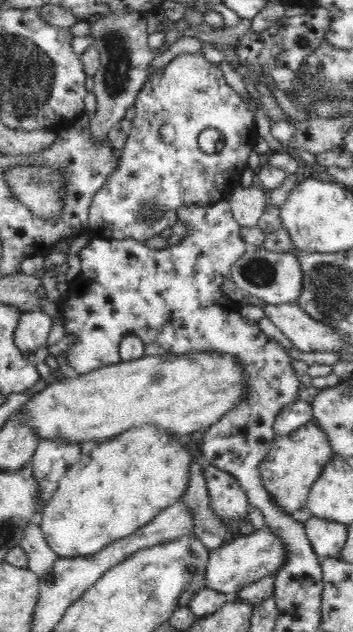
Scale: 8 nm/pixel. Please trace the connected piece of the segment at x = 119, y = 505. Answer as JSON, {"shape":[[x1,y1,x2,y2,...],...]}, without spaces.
{"shape":[[155,426,133,427,97,444,67,470,53,497,44,505,38,522,45,541,59,558,79,557,97,553,112,541,135,533,162,509,182,499,190,476,188,467,193,459,187,446,175,434]]}

